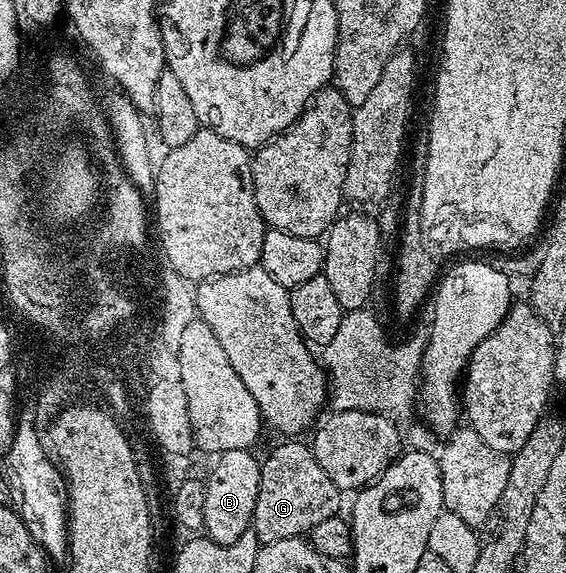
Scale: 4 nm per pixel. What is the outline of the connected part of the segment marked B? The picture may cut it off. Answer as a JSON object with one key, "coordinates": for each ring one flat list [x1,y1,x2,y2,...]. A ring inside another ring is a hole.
{"coordinates":[[229,449,218,452,211,472,205,475,205,521,206,538,221,545,233,545,251,527,253,509,257,505,257,489,261,485,260,460,254,459,250,450]]}

